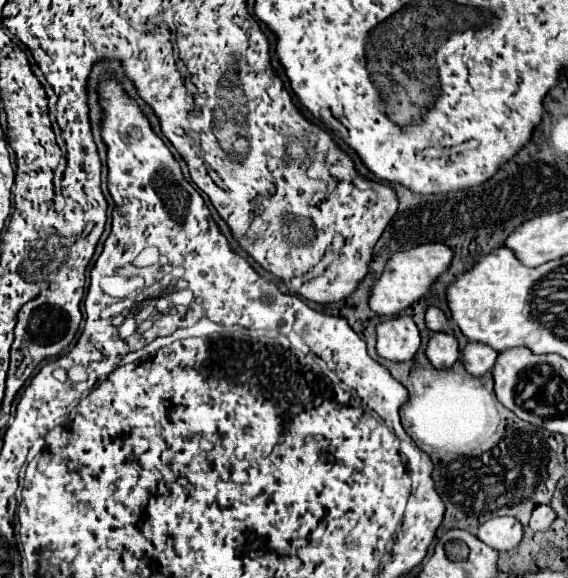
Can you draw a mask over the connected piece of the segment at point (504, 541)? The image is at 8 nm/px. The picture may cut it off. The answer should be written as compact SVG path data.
M509 516L491 518L489 522L485 522L479 528L477 538L499 552L511 550L511 548L519 546L519 542L523 540L523 526L521 526L521 522L517 522L515 518L509 518Z

